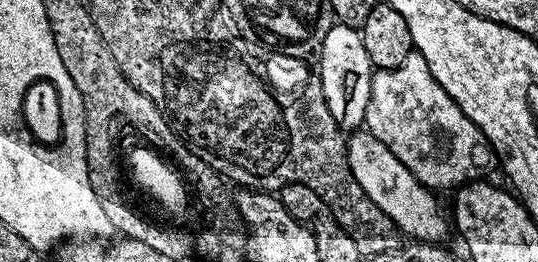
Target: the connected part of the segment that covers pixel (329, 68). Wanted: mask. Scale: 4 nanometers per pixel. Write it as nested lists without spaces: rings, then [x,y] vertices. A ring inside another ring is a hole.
[[[335,23],[324,38],[320,49],[321,56],[322,65],[319,66],[317,75],[322,82],[324,102],[328,102],[328,110],[332,110],[332,118],[343,130],[361,129],[370,105],[372,75],[372,65],[368,50],[364,50],[361,31],[349,28],[346,24]]]

